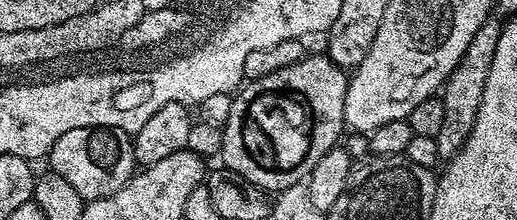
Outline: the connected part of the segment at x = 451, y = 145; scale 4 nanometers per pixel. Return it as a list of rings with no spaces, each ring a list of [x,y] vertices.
[[[493,20],[485,21],[475,32],[467,52],[459,60],[457,67],[449,73],[439,97],[443,104],[443,124],[437,133],[438,159],[448,160],[458,154],[471,128],[475,124],[475,116],[479,112],[479,104],[483,100],[483,88],[487,84],[487,76],[491,72],[491,60],[495,56],[495,44],[501,35],[501,26]]]

